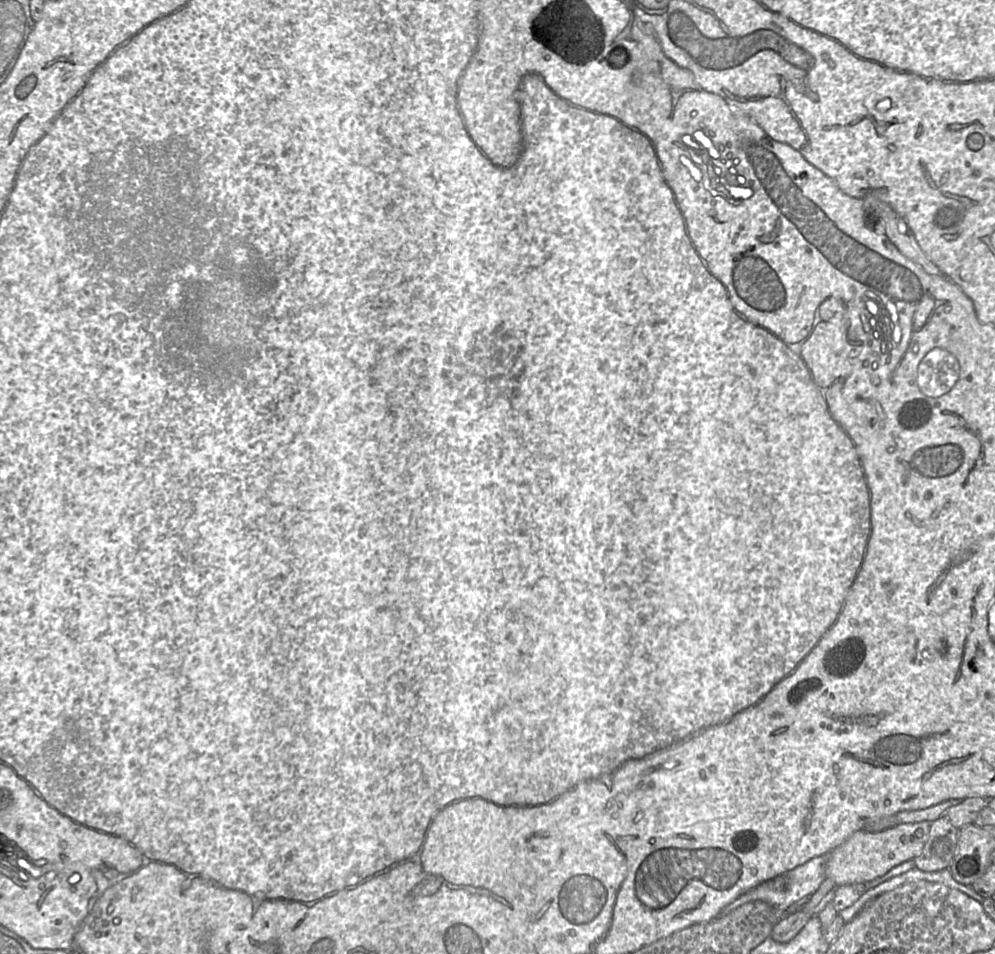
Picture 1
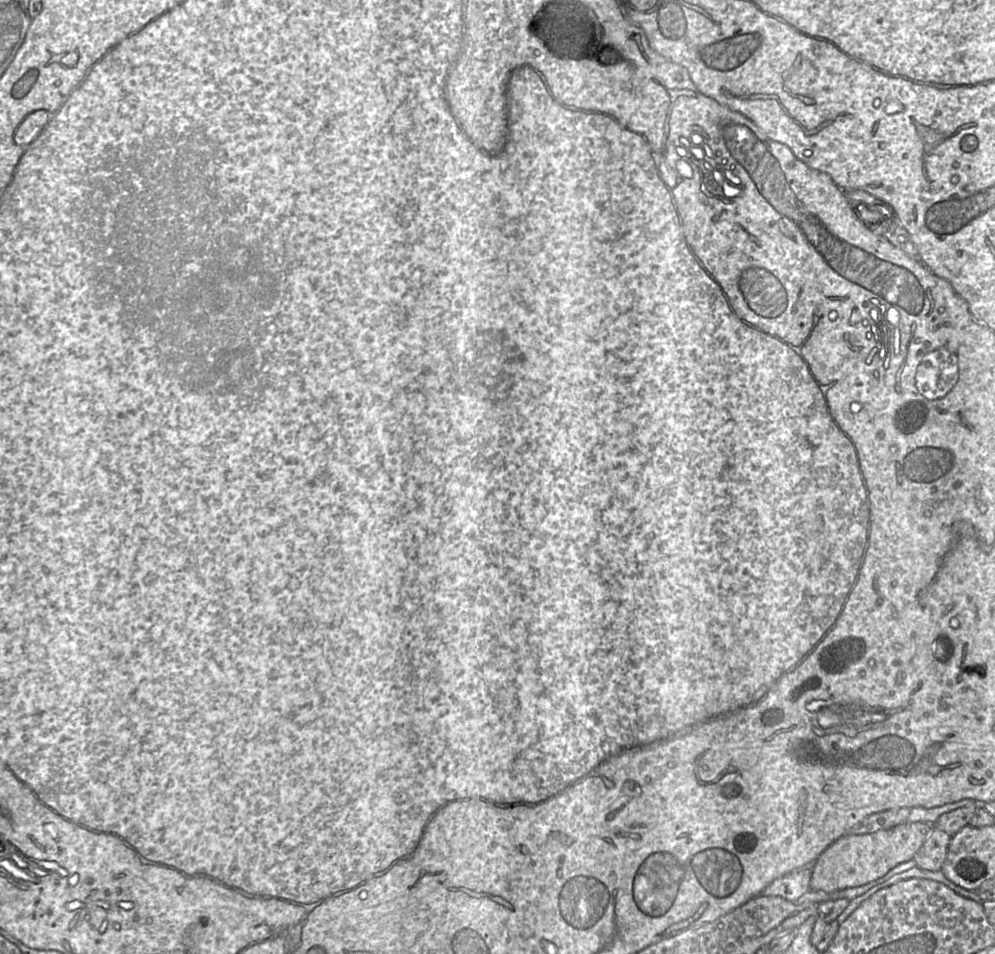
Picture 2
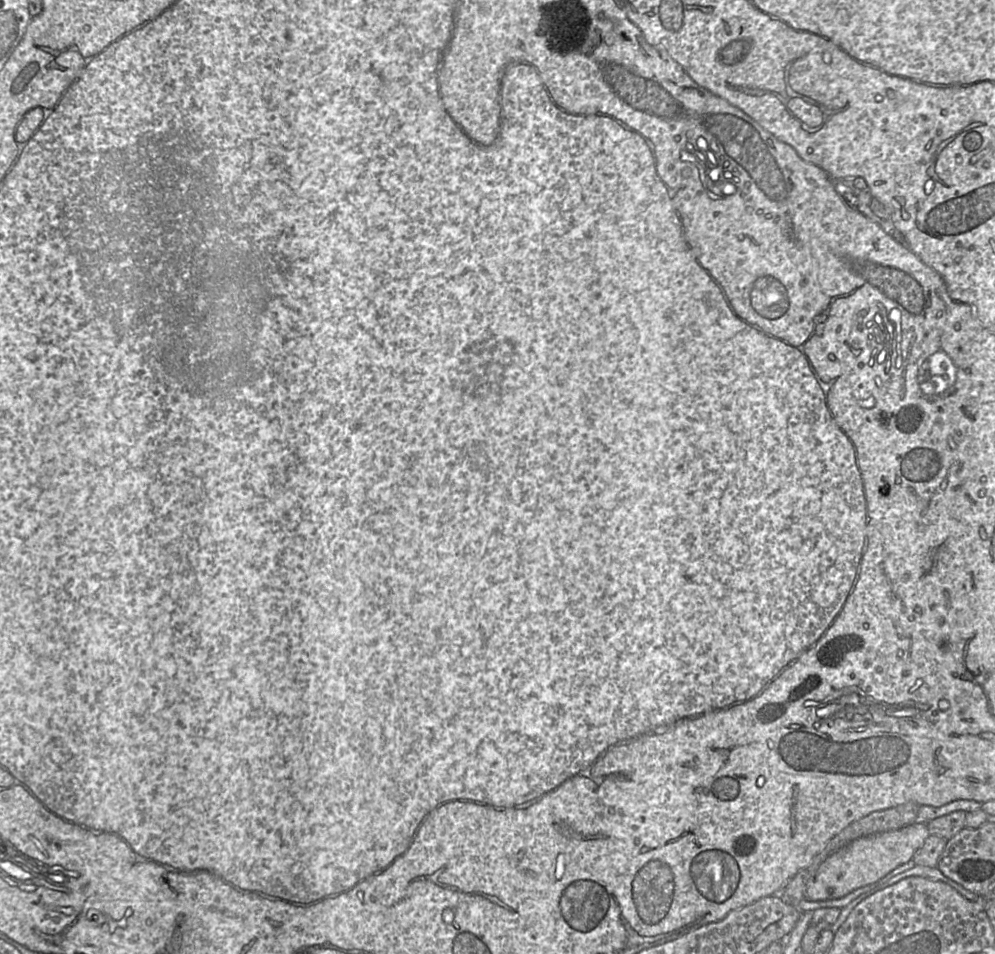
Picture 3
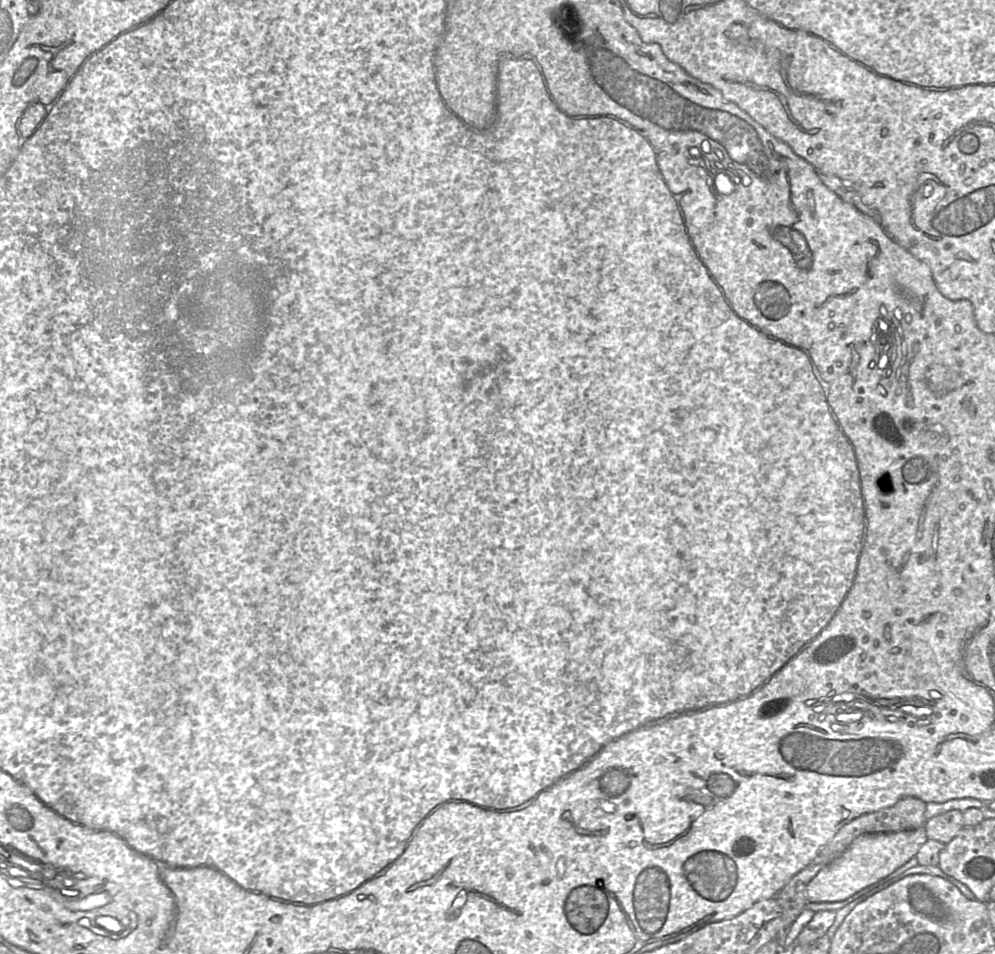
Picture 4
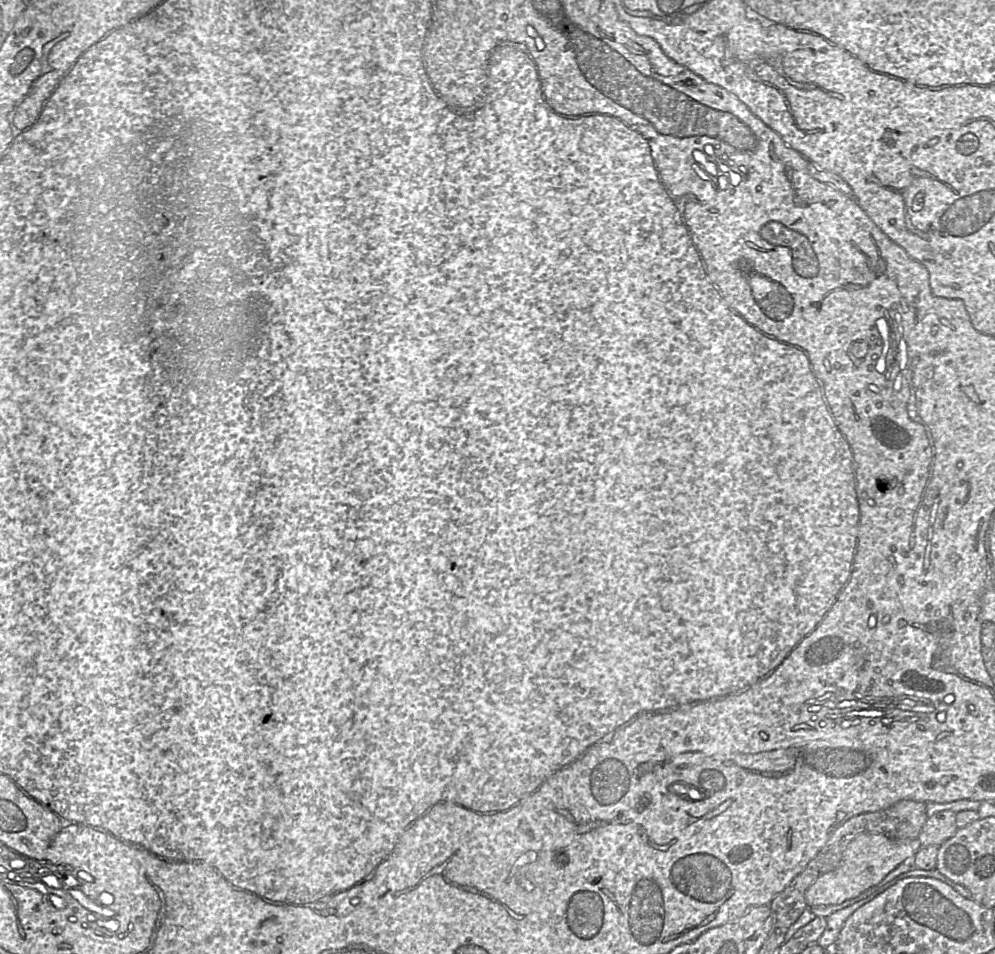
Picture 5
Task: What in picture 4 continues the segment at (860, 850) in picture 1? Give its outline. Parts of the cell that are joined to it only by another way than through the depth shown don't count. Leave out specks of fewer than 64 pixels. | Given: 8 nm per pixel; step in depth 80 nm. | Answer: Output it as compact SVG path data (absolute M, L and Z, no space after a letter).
M925 826L900 832L858 836L837 859L822 868L808 883L806 899L808 902L816 903L845 900L891 875L897 868L915 857L927 840Z

